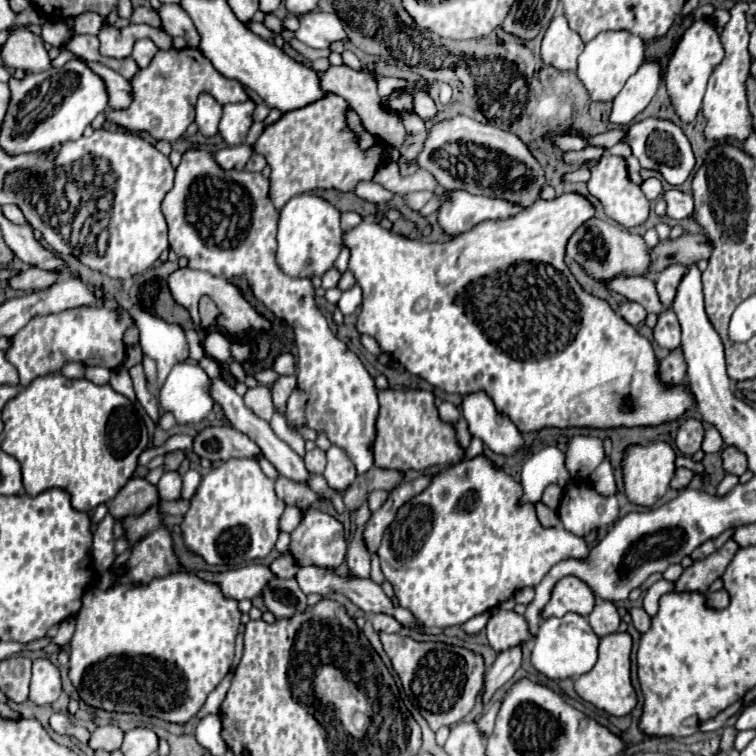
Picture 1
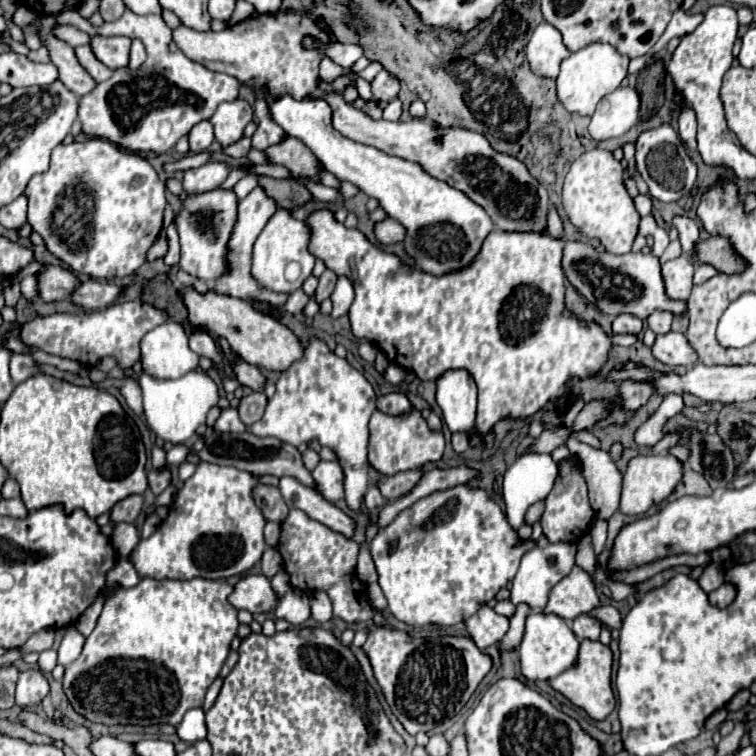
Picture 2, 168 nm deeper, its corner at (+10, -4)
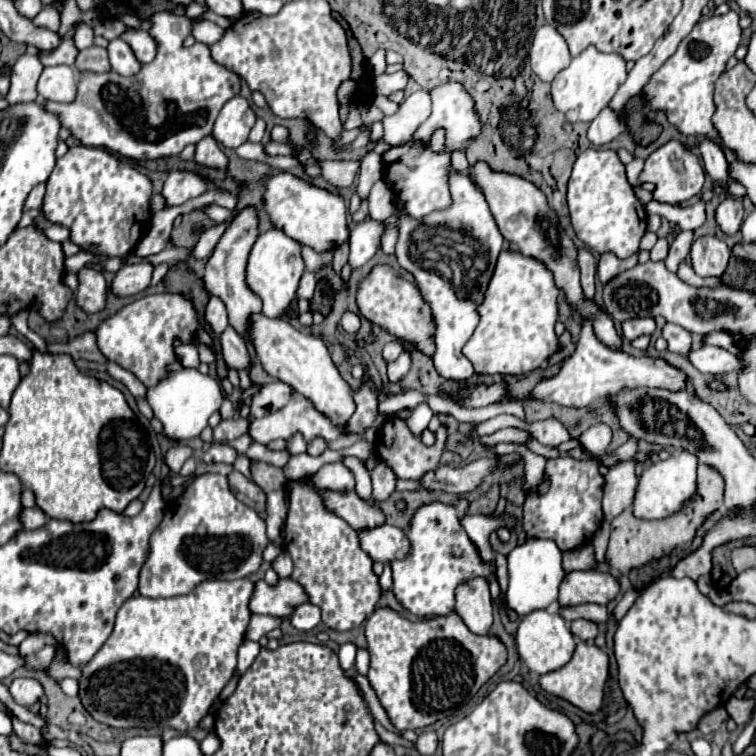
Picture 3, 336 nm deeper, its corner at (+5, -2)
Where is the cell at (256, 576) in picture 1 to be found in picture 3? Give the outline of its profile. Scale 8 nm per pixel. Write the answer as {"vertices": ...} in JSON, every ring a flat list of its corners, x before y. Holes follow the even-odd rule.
{"vertices":[[283,578,279,580,277,586,269,586,263,580,259,580,249,606,251,606,251,612,255,614,291,618,295,608,305,602,309,602,305,588,291,578]]}

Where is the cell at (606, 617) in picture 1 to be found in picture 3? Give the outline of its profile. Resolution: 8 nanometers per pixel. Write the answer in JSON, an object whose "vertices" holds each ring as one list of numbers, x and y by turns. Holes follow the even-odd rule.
{"vertices":[[573,620,571,622,571,632,575,638,579,640,585,640,585,642,591,642,595,640,597,636,597,624,595,622,589,622,589,620]]}

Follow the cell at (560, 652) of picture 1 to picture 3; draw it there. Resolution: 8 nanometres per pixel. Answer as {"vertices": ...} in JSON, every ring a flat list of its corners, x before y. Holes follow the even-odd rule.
{"vertices":[[535,610,531,614,527,614,517,628,515,634,515,642,517,642,517,652,521,662,537,674,547,674,553,670,559,670,561,666,565,666,575,650,575,638,567,626,567,622,559,616,559,614,551,614,547,610]]}

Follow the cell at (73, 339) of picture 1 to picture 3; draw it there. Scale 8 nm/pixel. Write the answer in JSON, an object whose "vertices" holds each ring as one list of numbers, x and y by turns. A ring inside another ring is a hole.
{"vertices":[[171,292,151,294,133,300,117,314,101,322,97,328,97,346,111,362,117,362,121,368,133,372,147,388,153,388,159,380,167,378,167,366,179,360,173,350,175,340,181,340,183,344,195,342,197,328,197,314,189,298]]}

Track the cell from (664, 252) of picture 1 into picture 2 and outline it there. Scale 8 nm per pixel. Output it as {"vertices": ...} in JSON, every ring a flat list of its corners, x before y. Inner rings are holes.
{"vertices":[[710,236,708,240,698,242,694,246,694,258,696,262,706,262,714,266,718,272,740,272,742,270,742,260,734,256,730,242,722,236]]}

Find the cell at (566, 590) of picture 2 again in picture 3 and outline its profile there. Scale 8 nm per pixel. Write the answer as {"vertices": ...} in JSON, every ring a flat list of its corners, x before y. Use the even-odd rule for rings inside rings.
{"vertices":[[583,570,571,572,565,576,559,588,559,604,561,606,577,606,585,602,609,604,619,594,619,582,609,572]]}

